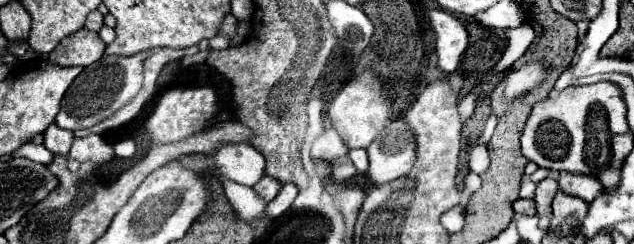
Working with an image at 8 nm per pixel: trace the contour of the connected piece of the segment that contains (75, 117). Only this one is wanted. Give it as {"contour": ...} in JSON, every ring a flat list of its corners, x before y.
{"contour":[[146,53,138,55,106,55,96,65,88,65,68,87,62,99,60,113,56,115,56,125,68,131,76,129,90,129,92,125,108,119,112,113,120,111,142,87,142,65]]}

